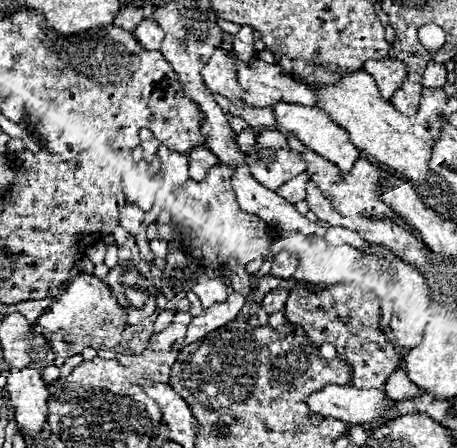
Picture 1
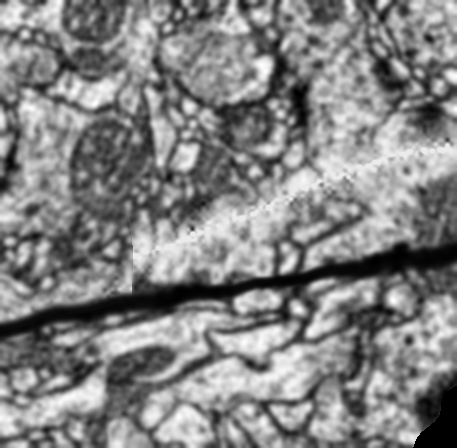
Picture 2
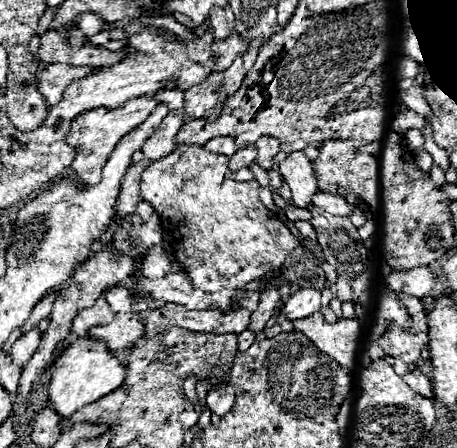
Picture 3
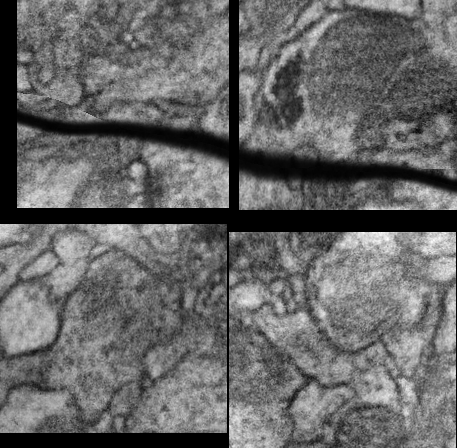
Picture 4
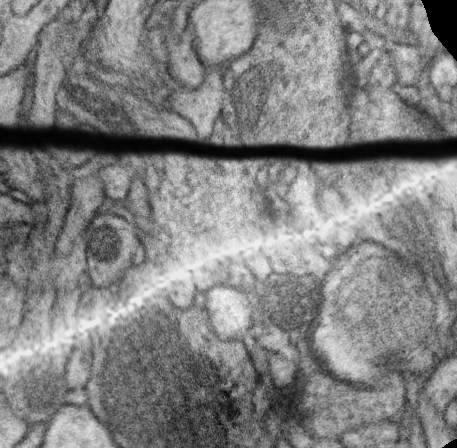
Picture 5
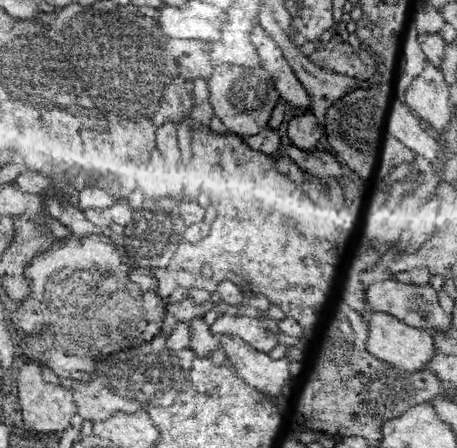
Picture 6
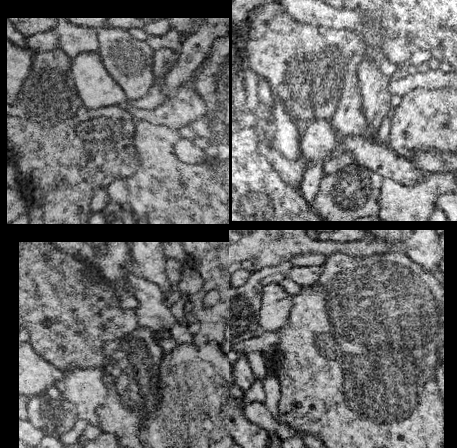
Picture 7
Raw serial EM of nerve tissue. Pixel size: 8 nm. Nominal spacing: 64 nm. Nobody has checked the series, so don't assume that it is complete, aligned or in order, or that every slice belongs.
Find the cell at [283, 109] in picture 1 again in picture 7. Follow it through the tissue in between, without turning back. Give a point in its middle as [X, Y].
[309, 69]

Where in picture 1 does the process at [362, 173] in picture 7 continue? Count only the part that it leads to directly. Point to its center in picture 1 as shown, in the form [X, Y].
[220, 76]

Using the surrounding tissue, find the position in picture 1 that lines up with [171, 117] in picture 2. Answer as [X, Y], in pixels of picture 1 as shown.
[186, 322]

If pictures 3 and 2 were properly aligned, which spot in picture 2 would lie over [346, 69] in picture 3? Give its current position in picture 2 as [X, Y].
[447, 183]

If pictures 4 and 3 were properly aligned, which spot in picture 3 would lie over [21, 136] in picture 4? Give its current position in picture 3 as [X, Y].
[25, 188]

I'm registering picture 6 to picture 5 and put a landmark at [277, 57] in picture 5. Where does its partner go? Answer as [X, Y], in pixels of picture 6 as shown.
[349, 366]

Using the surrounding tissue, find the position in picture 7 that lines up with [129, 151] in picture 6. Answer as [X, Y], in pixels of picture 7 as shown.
[297, 310]

